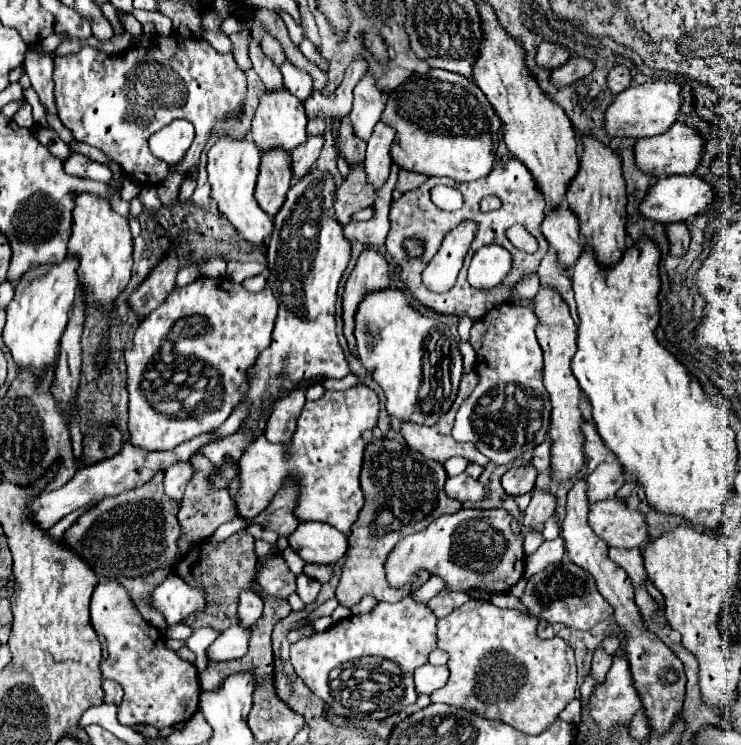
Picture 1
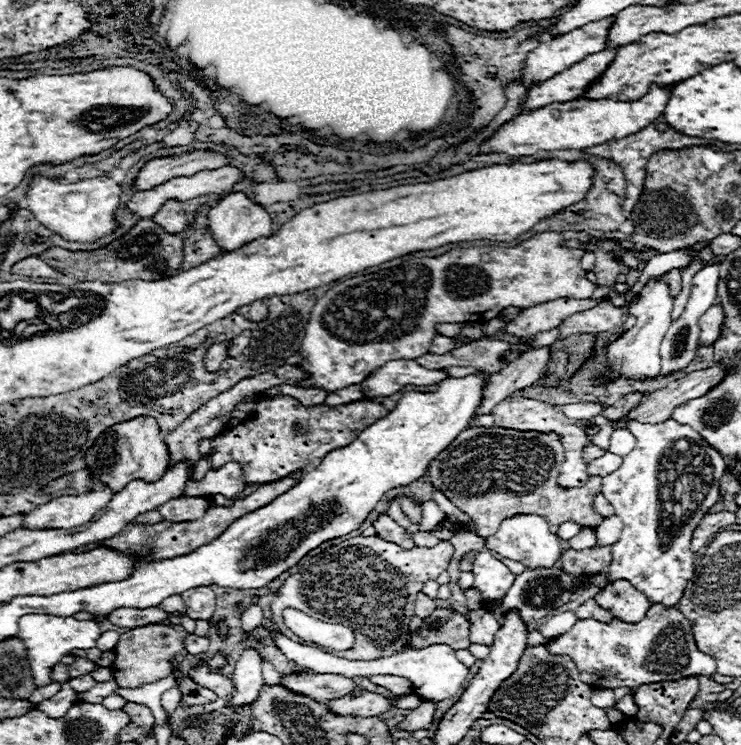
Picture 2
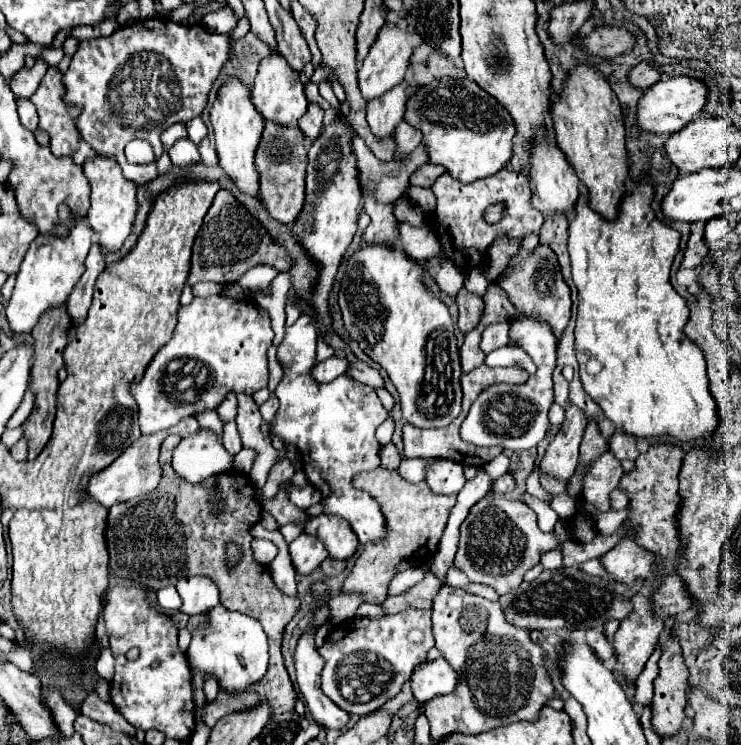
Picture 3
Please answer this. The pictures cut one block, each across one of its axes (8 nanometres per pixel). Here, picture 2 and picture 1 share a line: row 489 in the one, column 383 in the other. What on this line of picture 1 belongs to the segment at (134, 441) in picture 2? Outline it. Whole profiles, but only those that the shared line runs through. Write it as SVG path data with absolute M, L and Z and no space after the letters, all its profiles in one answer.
M446 70L412 74L402 86L388 94L382 120L396 130L392 162L404 170L424 176L448 176L456 182L472 182L492 170L500 118L494 116L494 108L480 88L464 76Z

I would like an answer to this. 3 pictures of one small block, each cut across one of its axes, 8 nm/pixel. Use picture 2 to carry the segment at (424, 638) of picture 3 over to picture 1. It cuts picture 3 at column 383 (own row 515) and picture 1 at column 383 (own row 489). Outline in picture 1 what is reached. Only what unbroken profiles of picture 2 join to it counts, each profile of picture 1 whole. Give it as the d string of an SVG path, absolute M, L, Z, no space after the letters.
M410 596L394 604L382 602L376 604L372 612L340 620L322 634L300 638L292 644L290 662L306 686L336 714L344 718L356 716L362 720L384 720L416 702L418 694L414 692L412 674L414 668L428 662L428 654L436 648L436 620L438 618L426 608L426 604L414 602Z

